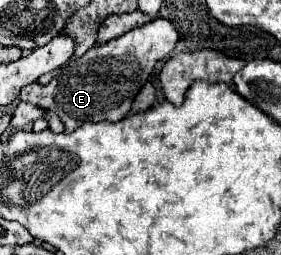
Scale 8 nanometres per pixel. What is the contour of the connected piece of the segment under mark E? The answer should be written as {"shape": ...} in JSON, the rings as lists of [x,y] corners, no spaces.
{"shape":[[[157,17],[109,43],[93,45],[83,57],[71,59],[49,85],[31,83],[21,89],[19,97],[21,101],[57,113],[65,125],[65,133],[75,131],[87,121],[121,121],[129,113],[131,101],[139,89],[147,83],[153,65],[167,57],[177,41],[179,33],[173,29],[171,21]]]}

